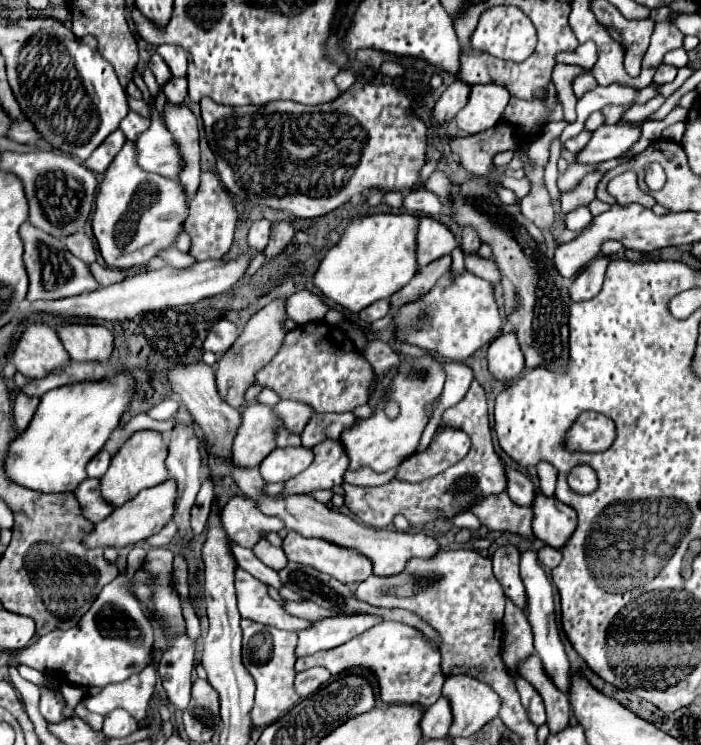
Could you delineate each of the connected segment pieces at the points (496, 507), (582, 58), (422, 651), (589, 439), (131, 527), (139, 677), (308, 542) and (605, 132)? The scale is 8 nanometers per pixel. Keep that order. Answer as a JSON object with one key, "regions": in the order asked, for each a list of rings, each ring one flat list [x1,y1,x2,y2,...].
{"regions":[[[505,493,483,499,481,503,473,505,471,513,475,513,481,519,481,523,491,531,511,531,529,541,535,539,531,529,533,509,515,505]],[[587,41,583,45,579,45,575,51,557,53,555,61,565,63,565,65,577,65,581,69,591,71,591,67,597,63,597,47,595,47,593,41]],[[383,621,335,649,301,657,297,659,295,669,303,671,315,665,327,667,333,673,333,677,337,677,341,671,353,669,377,675,379,697,383,703,389,705,423,705,427,709,441,697,441,687,445,681,445,675,441,673,441,653,437,645,431,639,425,639,421,633,417,633,417,629,397,621]],[[593,411,579,415,575,425,569,431,569,447,579,451,605,451,615,441,615,423]],[[171,479,161,483,161,485,155,485,151,489,143,489,139,495,135,495,135,499,131,499,125,505,113,509,109,517,99,521,93,527,93,531,83,539,83,543,89,549,93,549,93,547,115,547,115,549,121,549,121,547,145,541,147,537,159,533,161,527,167,521,173,519,175,495,177,495,177,487,175,487,175,483]],[[151,663,141,673,129,677,127,681,107,685,99,694,85,697,83,703,91,713,99,713,99,715,107,715,113,709,123,707,137,721,141,721,155,693,155,683,157,683,157,671]],[[294,531,283,539,282,549,289,561,311,565,321,573,333,575,345,585,361,583,373,571,371,561,357,551,345,551,324,539,306,538]],[[609,125,599,127,593,131,589,143,585,145,585,151,577,153,577,163,603,163,609,159,621,157,629,147,639,139,641,129,639,127,621,127,621,125]]]}

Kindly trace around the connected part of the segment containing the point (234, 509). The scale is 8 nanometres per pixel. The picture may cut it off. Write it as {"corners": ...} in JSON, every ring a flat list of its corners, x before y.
{"corners":[[245,495,229,499,221,511,221,519,231,541,247,549,255,547,265,533,281,533,285,527,281,519,265,515,257,507,257,501]]}

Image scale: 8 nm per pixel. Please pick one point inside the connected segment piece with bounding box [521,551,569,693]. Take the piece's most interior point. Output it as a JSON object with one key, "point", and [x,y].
{"point":[540,610]}

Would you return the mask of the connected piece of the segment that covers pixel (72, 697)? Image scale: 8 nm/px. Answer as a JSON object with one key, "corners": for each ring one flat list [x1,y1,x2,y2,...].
{"corners":[[65,683,61,687,61,693,64,696,66,703,71,707,73,714,75,714,75,705,83,698,85,695,85,690,79,685,71,685,71,683]]}

